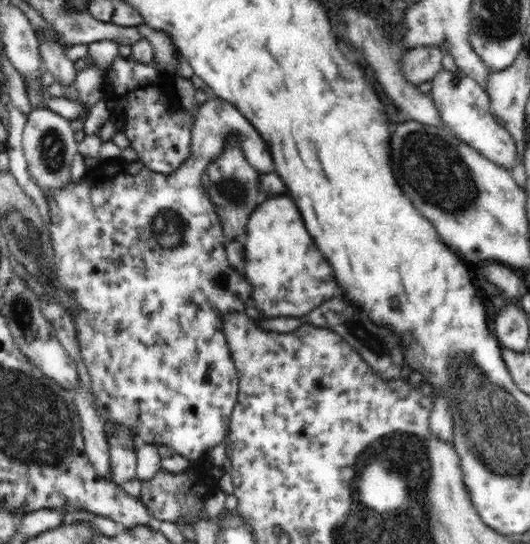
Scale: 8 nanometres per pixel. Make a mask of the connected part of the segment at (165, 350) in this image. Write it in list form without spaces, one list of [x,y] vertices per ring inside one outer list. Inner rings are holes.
[[[219,98],[204,102],[193,118],[191,154],[175,172],[171,174],[156,173],[140,161],[129,162],[121,157],[111,158],[99,161],[95,167],[89,168],[81,183],[77,184],[70,181],[64,189],[48,189],[48,191],[44,191],[44,195],[49,203],[51,219],[49,232],[51,233],[54,249],[53,264],[55,272],[59,283],[65,287],[65,291],[69,293],[69,297],[73,301],[71,320],[75,325],[82,361],[84,361],[90,374],[91,388],[96,396],[96,407],[100,417],[132,429],[137,433],[140,443],[151,444],[156,447],[167,446],[175,454],[182,455],[189,461],[198,461],[216,445],[227,442],[231,415],[234,407],[236,407],[239,392],[237,371],[223,332],[223,315],[232,312],[243,312],[246,307],[253,306],[250,284],[243,276],[242,271],[236,267],[230,267],[228,263],[226,247],[229,240],[224,235],[220,218],[216,214],[209,194],[202,186],[200,179],[202,179],[206,167],[220,157],[220,153],[224,149],[224,143],[228,143],[230,135],[239,141],[239,146],[248,163],[251,163],[252,167],[255,167],[260,173],[270,173],[274,170],[274,164],[267,142],[262,139],[255,126],[230,103]]]

